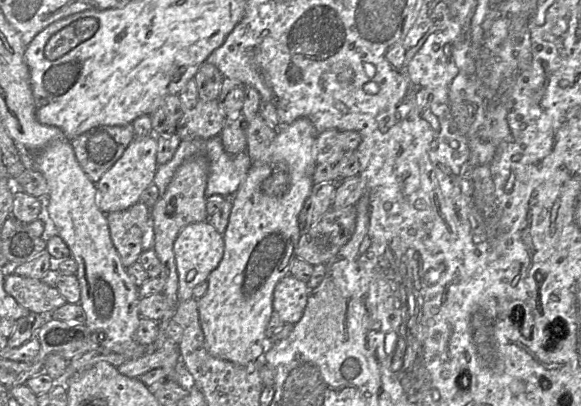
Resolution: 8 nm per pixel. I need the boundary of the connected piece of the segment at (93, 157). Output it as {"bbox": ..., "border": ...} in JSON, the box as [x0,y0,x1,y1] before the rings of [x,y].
{"bbox":[71,123,134,183],"border":[[[133,123],[98,126],[71,140],[78,163],[94,183],[123,155],[134,140]]]}

